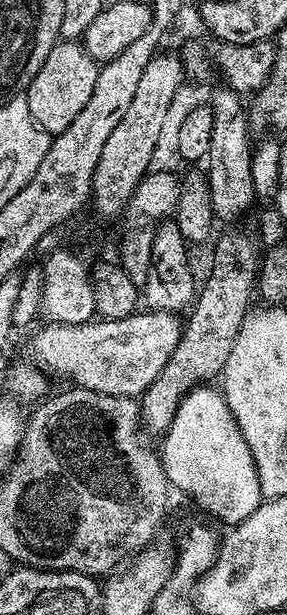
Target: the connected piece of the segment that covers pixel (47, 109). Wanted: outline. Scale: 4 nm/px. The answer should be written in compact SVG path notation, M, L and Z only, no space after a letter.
M59 41L48 53L47 60L36 73L36 77L25 88L24 98L34 118L34 124L50 136L55 137L72 121L84 105L88 105L88 97L92 97L92 89L96 89L96 77L100 64L86 52L78 41Z

